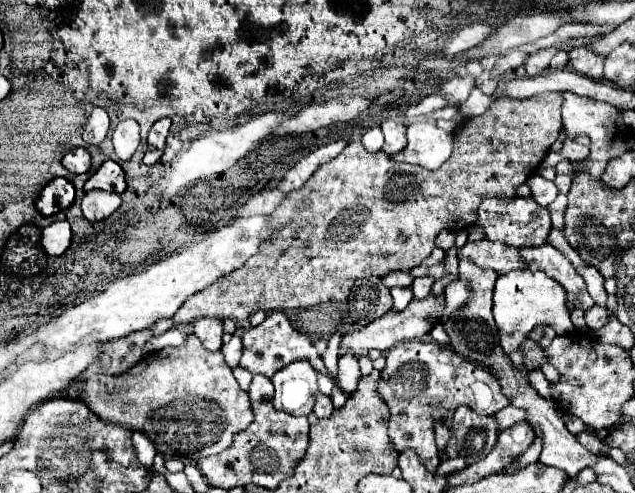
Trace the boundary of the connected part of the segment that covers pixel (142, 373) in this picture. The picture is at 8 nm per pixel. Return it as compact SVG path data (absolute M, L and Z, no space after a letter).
M188 336L180 348L146 354L132 372L86 378L82 400L98 418L148 436L164 458L186 456L194 462L226 450L234 432L254 420L248 394L240 390L222 352L206 350L196 336Z

